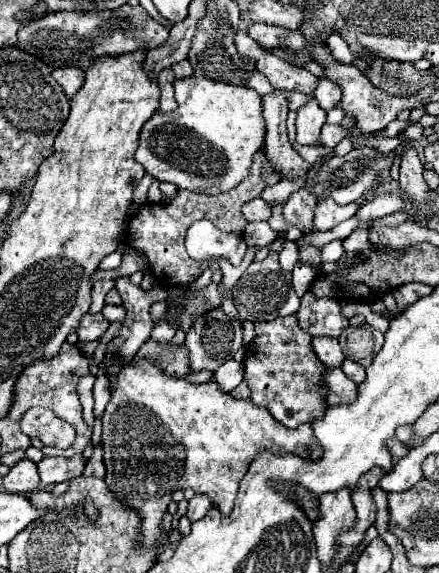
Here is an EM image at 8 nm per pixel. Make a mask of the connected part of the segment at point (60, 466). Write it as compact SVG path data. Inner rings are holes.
M77 454L73 458L45 458L37 464L39 478L43 486L51 486L57 482L67 482L73 476L81 476L85 470L87 458L83 454Z

